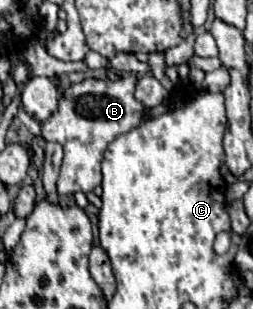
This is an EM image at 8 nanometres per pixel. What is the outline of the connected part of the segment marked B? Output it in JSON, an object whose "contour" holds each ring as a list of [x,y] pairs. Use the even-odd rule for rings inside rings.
{"contour":[[[125,73],[117,81],[85,79],[65,89],[59,99],[57,113],[43,123],[45,141],[57,141],[63,145],[65,157],[61,165],[61,175],[57,179],[57,193],[61,199],[71,197],[75,191],[93,191],[101,185],[101,161],[107,145],[123,133],[139,127],[147,121],[147,107],[135,99],[137,77]]]}

